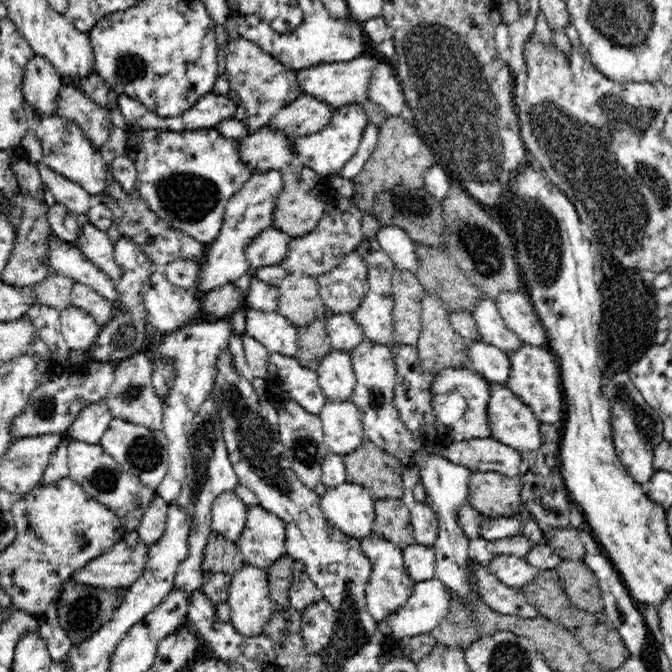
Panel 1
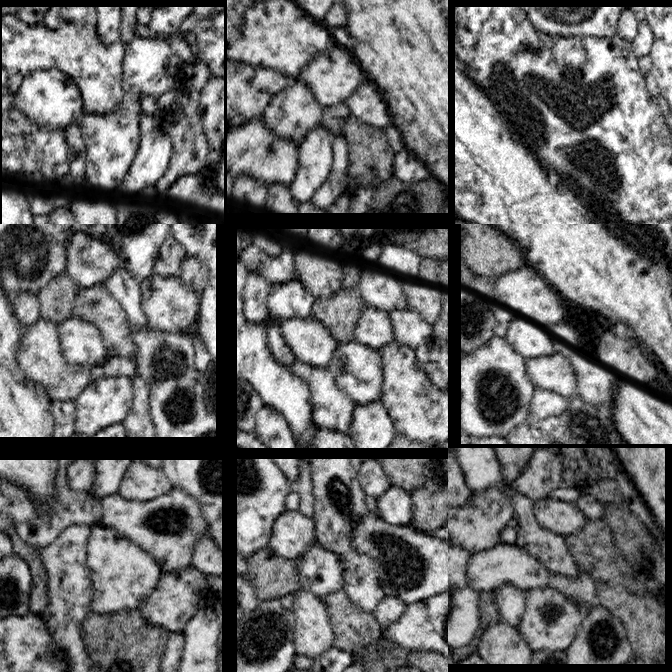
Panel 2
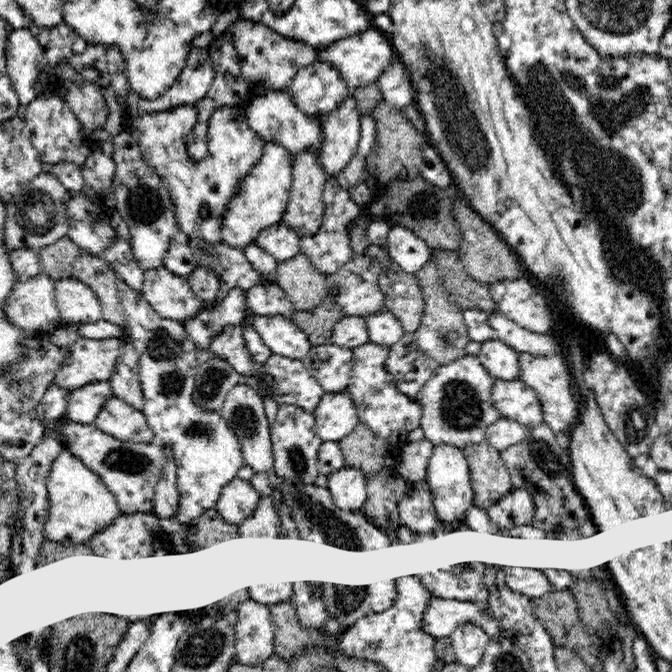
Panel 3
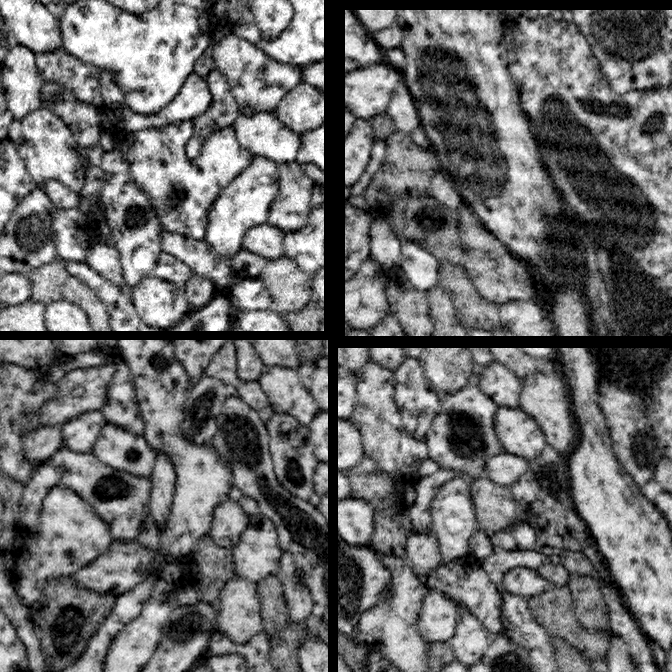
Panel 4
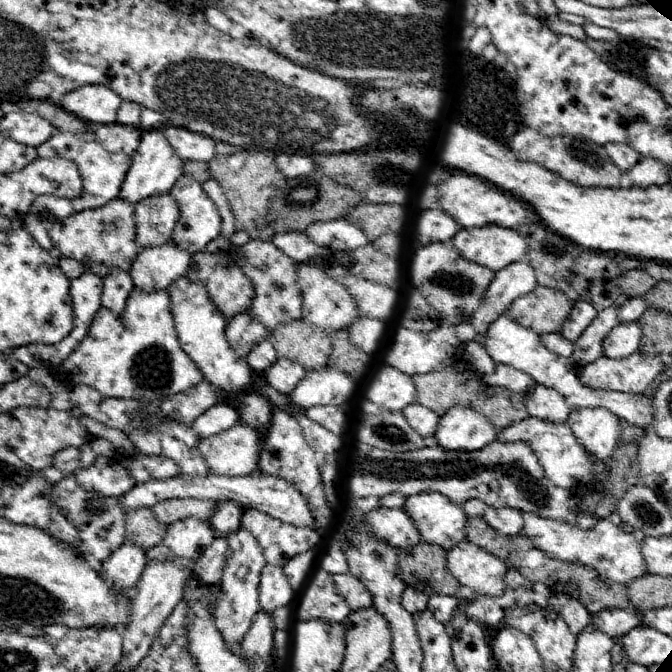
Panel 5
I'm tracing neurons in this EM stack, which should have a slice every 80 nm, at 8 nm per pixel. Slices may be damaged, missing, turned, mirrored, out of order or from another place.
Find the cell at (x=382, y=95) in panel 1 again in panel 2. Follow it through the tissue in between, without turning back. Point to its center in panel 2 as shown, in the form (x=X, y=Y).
(x=368, y=104)

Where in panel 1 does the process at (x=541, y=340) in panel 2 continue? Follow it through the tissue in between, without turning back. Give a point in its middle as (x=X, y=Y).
(x=490, y=362)

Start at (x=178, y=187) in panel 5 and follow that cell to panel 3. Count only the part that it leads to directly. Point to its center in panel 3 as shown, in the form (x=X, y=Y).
(x=340, y=133)

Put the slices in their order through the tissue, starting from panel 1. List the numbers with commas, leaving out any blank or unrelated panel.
1, 5, 4, 3, 2

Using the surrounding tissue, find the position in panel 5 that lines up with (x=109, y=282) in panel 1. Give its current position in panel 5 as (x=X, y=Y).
(x=170, y=483)

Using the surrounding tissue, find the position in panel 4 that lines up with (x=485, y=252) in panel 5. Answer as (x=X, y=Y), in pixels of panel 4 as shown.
(x=508, y=432)

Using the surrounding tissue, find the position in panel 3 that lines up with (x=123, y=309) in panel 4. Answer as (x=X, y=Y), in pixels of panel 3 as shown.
(x=133, y=295)

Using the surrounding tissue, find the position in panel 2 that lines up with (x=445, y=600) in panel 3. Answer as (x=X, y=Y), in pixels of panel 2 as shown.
(x=478, y=552)

